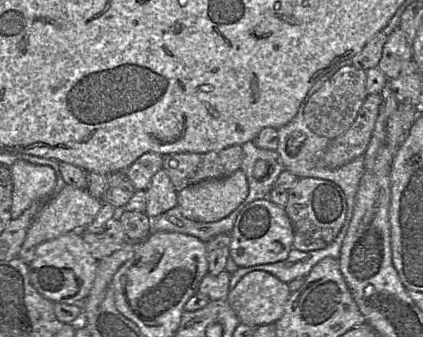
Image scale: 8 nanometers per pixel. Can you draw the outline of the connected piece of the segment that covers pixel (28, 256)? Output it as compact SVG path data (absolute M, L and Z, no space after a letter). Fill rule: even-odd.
M66 184L57 195L41 207L33 218L21 246L19 257L29 264L34 260L37 247L42 242L55 239L71 231L84 230L97 216L102 205L103 202L92 197L86 189Z

